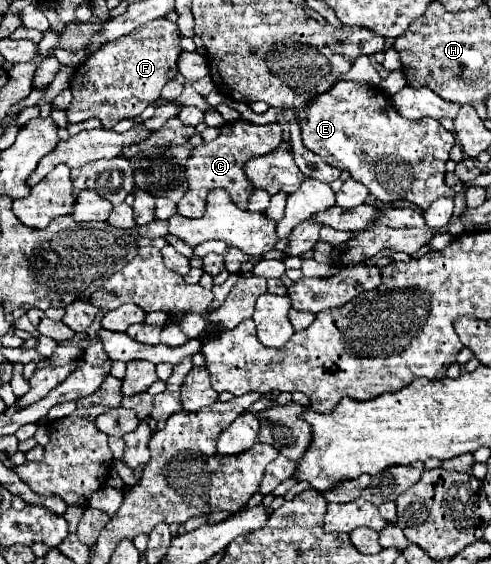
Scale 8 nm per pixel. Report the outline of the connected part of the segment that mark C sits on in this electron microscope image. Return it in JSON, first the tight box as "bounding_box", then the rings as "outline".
{"bounding_box":[178,119,282,217],"outline":[[[242,119],[224,123],[220,135],[210,143],[198,145],[192,157],[188,159],[186,163],[188,191],[178,203],[178,213],[184,217],[202,217],[206,211],[206,199],[214,189],[226,189],[232,203],[236,203],[236,207],[240,209],[246,209],[248,197],[252,193],[252,185],[246,181],[246,175],[242,173],[242,165],[248,161],[248,157],[258,157],[274,151],[280,145],[280,141],[282,141],[282,129],[278,123],[254,125]]]}

